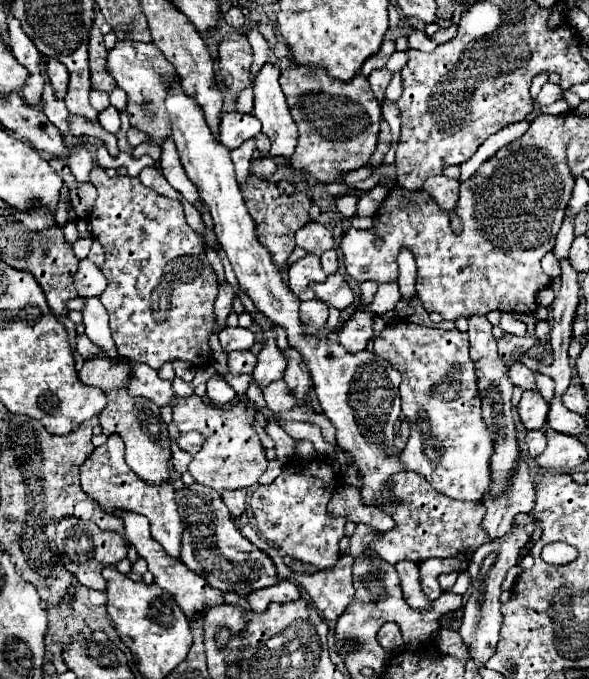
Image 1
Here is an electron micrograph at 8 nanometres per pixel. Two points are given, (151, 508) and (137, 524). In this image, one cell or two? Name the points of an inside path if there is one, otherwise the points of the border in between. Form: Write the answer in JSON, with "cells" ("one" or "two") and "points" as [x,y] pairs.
{"cells":"two","points":[[118,512],[132,511],[146,516],[150,523],[152,538],[159,542],[171,557],[180,557]]}

